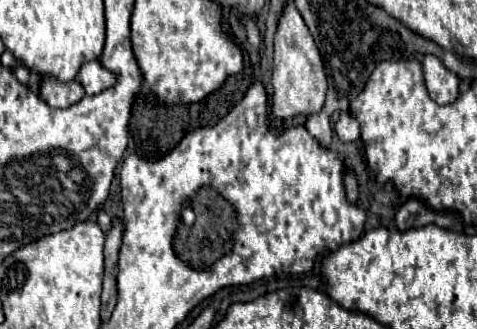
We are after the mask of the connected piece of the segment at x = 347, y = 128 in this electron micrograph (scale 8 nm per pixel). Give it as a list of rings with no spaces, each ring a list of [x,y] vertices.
[[[342,111],[338,121],[335,123],[335,131],[339,139],[344,142],[356,141],[360,139],[360,128],[354,116],[350,116],[349,111]]]

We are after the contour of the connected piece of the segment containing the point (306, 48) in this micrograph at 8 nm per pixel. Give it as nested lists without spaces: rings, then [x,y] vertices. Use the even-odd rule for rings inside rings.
[[[290,2],[286,4],[276,38],[274,38],[274,72],[272,72],[272,84],[274,84],[274,96],[272,96],[272,122],[278,126],[286,118],[292,118],[296,114],[318,114],[324,106],[328,82],[324,74],[324,64],[320,58],[320,52],[314,44],[314,38],[304,24],[300,12]]]

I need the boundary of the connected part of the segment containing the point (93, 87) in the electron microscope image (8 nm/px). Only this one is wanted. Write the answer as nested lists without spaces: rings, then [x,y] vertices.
[[[92,60],[92,62],[82,64],[76,80],[84,86],[86,94],[92,96],[92,94],[98,94],[98,92],[114,86],[116,80],[118,80],[118,76],[114,72],[102,68],[100,60]]]

